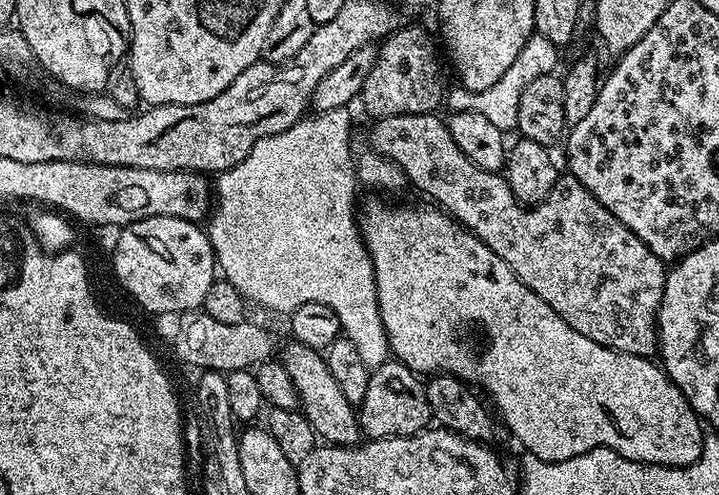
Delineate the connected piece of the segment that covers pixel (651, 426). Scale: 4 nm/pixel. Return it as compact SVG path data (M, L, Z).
M436 207L433 212L428 212L428 224L424 224L424 228L428 228L428 232L424 232L424 236L432 236L432 252L428 252L428 248L420 248L420 252L424 252L424 256L420 256L420 260L416 260L416 284L388 284L388 280L384 280L384 312L380 316L382 322L388 320L388 326L384 330L388 337L391 355L395 359L417 374L430 372L428 374L447 374L463 382L473 380L477 384L477 386L475 385L477 389L484 388L483 395L487 397L490 404L490 399L492 399L491 407L495 409L498 416L498 411L500 411L505 426L512 431L513 438L524 447L523 451L540 460L562 462L566 458L581 456L595 448L613 448L626 458L639 460L642 464L683 466L693 464L699 458L702 447L701 417L689 408L684 395L680 393L676 383L659 363L651 364L653 361L646 356L631 356L628 352L615 352L612 348L607 348L586 338L586 334L578 334L578 330L571 328L550 305L542 302L542 298L538 298L538 294L529 290L517 278L514 270L510 270L510 266L506 262L502 262L502 258L498 258L498 254L494 254L494 250L490 250L474 233L457 223L447 211Z

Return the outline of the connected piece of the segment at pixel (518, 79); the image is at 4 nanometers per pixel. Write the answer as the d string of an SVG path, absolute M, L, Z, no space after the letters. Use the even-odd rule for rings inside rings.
M529 35L522 50L518 50L518 56L514 58L514 62L510 62L510 68L506 70L506 74L502 74L502 78L498 78L494 86L489 86L481 92L465 92L459 86L453 87L453 92L447 93L446 104L447 106L449 104L452 112L482 114L485 118L490 118L490 122L494 122L494 126L498 126L506 134L511 133L518 122L518 102L522 102L522 90L526 90L526 86L530 86L534 78L542 78L555 69L552 67L556 64L556 52L555 45L552 45L545 36Z

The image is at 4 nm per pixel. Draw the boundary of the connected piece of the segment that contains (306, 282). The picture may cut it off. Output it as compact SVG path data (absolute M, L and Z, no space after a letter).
M347 107L332 109L329 112L322 112L319 114L312 114L309 120L307 118L301 118L296 121L295 124L289 126L285 132L279 132L273 136L267 136L262 138L255 146L250 150L250 154L246 154L246 158L242 158L242 162L238 162L233 168L229 168L227 172L219 173L218 180L220 180L220 209L216 212L216 217L212 220L212 225L207 225L206 231L209 240L212 242L212 250L216 254L216 262L219 271L222 273L223 279L229 280L241 294L245 297L251 298L256 296L262 303L268 308L274 308L278 312L284 312L284 314L290 314L298 306L303 304L309 304L310 302L318 302L319 304L325 304L330 306L330 310L336 308L336 300L341 300L342 296L347 296L348 300L354 302L368 301L368 296L376 298L376 282L375 274L372 268L372 259L369 256L367 249L365 248L364 242L361 240L361 235L357 227L357 219L354 217L354 210L352 214L352 182L354 183L354 160L351 156L348 157L348 131L352 128L352 120L348 117L349 109Z

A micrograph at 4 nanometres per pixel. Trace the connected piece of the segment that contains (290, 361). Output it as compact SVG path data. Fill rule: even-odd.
M289 341L286 348L288 359L283 359L282 365L290 374L292 385L296 390L300 410L310 422L317 437L331 445L355 445L361 437L359 419L355 407L348 402L341 388L334 382L330 374L327 359L314 348Z

